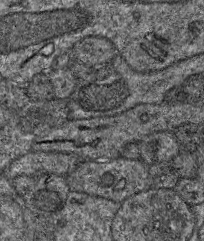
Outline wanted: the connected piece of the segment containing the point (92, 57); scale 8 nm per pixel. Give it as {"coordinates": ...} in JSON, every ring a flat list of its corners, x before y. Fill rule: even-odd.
{"coordinates":[[90,36,77,42,71,50,72,60,97,68,111,63,117,55,116,48,108,39]]}

